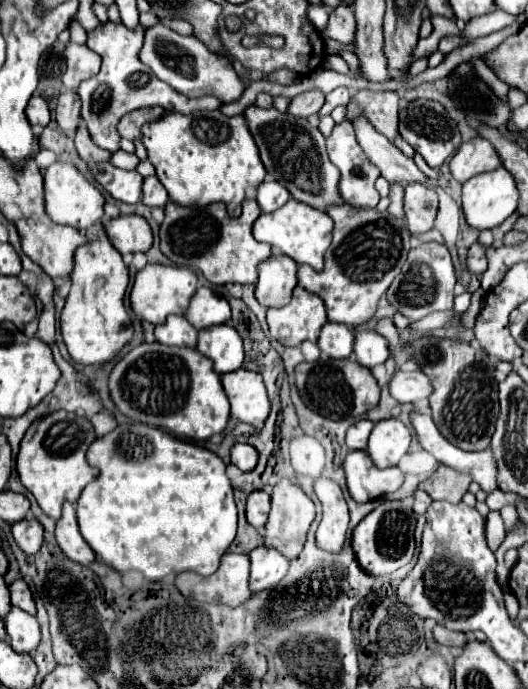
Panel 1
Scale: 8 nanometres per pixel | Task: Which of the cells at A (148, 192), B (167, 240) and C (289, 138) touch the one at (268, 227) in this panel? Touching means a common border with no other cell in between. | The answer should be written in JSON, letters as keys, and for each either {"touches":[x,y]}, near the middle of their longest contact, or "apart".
{"A":"apart","B":{"touches":[255,237]},"C":{"touches":[308,204]}}

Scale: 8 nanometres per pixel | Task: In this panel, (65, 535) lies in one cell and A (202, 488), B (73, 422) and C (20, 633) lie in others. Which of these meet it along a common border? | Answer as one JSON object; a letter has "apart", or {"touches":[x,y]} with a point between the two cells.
{"A":{"touches":[79,529]},"B":{"touches":[62,506]},"C":"apart"}

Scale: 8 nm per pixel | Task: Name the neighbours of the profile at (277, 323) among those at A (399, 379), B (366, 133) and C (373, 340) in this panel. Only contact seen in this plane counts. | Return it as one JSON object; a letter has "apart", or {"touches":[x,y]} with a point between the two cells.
{"A":"apart","B":"apart","C":"apart"}

